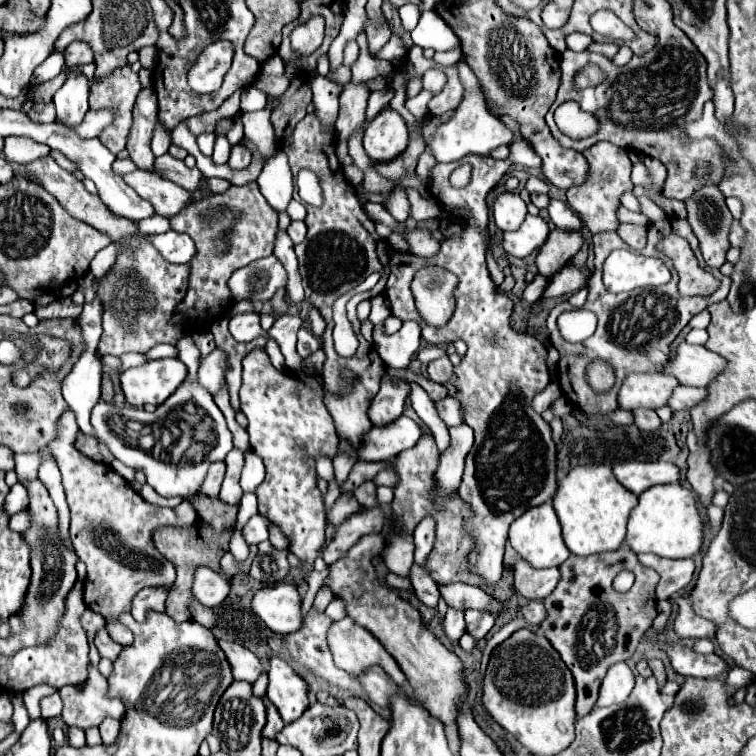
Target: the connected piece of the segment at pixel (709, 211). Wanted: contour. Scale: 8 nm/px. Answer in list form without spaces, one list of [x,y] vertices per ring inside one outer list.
[[[705,184],[689,200],[685,200],[685,204],[687,204],[687,212],[689,212],[689,224],[699,238],[701,252],[703,252],[707,266],[719,268],[725,262],[725,254],[727,254],[727,248],[729,248],[727,236],[729,236],[729,226],[731,226],[731,220],[733,220],[729,208],[725,204],[725,196],[721,194],[721,190],[717,186]]]

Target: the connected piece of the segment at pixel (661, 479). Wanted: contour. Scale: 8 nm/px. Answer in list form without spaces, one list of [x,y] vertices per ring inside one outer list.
[[[621,462],[613,466],[613,474],[637,496],[657,484],[679,484],[679,468],[673,462]]]

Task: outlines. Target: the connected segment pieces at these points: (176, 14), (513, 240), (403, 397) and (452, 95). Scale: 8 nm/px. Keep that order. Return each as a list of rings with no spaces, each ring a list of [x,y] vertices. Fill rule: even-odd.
[[[169,4],[173,10],[173,24],[169,26],[169,34],[183,34],[185,36],[185,28],[183,28],[183,10],[177,4]]]
[[[527,214],[525,222],[521,224],[519,230],[505,232],[503,248],[507,254],[511,254],[515,258],[525,258],[533,250],[541,248],[547,242],[547,236],[549,236],[547,222],[541,216]]]
[[[385,376],[381,380],[381,390],[373,398],[369,408],[369,418],[375,426],[385,426],[395,422],[403,414],[405,402],[409,398],[409,382],[399,380],[395,376]]]
[[[457,66],[445,68],[445,74],[447,74],[445,88],[439,94],[435,94],[427,104],[427,108],[433,116],[441,116],[443,112],[455,110],[463,98],[463,86],[461,86],[461,80],[457,76]]]

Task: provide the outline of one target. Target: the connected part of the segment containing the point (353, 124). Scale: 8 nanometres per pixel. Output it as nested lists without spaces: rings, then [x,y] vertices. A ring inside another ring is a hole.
[[[345,84],[341,94],[341,110],[335,122],[335,134],[341,140],[349,140],[355,132],[365,128],[365,108],[369,90],[365,84]]]

